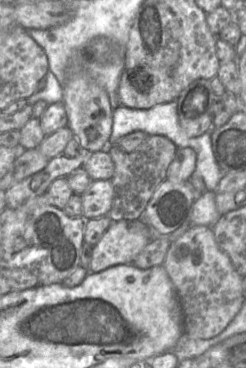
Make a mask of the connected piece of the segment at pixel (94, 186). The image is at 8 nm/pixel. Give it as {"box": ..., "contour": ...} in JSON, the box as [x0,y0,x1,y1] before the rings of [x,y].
{"box":[81,180,114,219],"contour":[[[95,180],[81,194],[82,217],[95,219],[108,214],[114,198],[114,187],[110,180]]]}

